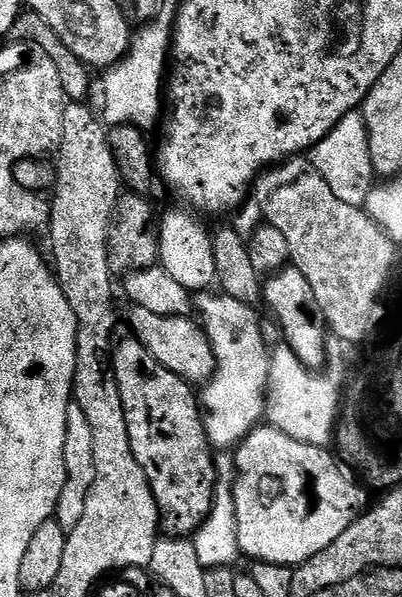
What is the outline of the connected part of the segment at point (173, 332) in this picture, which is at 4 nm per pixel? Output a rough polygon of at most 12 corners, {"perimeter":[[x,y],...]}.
{"perimeter":[[130,305],[132,337],[190,384],[213,377],[213,349],[192,317]]}

